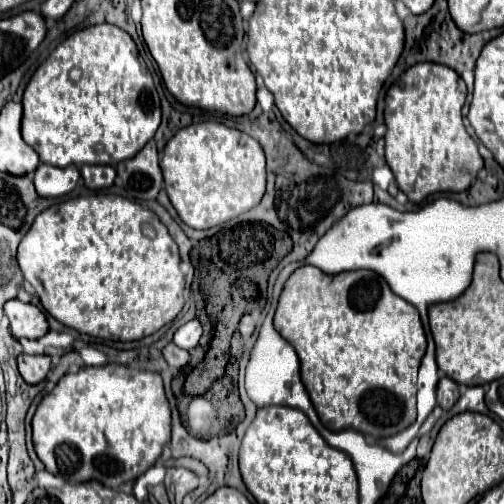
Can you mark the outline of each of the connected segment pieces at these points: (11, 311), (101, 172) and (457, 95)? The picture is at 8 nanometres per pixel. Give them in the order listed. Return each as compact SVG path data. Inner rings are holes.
M7 300L5 306L5 316L9 318L11 324L11 334L19 338L41 338L47 334L49 324L45 324L45 314L33 306L33 304L23 304L21 300Z
M81 166L81 176L91 190L99 190L113 184L115 168L113 166Z
M419 62L411 68L407 68L387 90L385 94L385 160L387 166L393 170L393 176L397 180L397 186L401 192L407 194L407 198L415 204L419 204L425 196L435 192L463 192L471 186L471 180L477 176L477 172L483 168L483 158L477 152L475 140L465 132L461 108L465 104L467 86L463 78L443 66L433 62Z

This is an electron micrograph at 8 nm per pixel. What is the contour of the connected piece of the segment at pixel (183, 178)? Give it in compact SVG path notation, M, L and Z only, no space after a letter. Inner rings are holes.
M219 122L181 128L165 144L161 172L167 196L179 218L197 230L219 226L251 210L265 194L265 156L261 146L245 132Z

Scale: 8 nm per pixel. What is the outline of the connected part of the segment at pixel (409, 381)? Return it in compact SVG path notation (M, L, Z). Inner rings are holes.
M301 266L283 286L273 324L295 348L301 362L301 380L325 428L353 428L371 438L387 438L415 422L415 382L427 340L417 308L393 294L381 276L369 270L327 276L313 266Z

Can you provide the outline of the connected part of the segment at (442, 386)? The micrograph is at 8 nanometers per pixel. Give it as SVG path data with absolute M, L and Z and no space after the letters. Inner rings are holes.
M443 376L443 378L439 380L439 386L437 386L437 404L439 404L443 410L449 410L449 408L457 402L457 398L459 398L457 384L455 384L451 378Z

